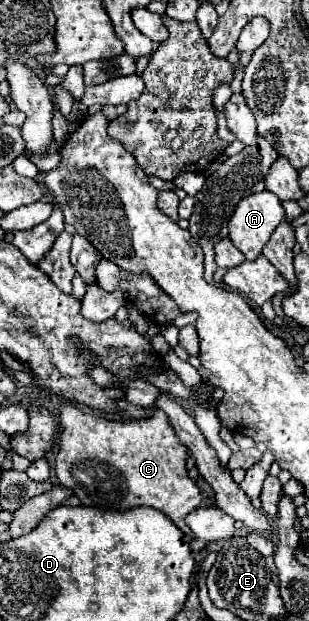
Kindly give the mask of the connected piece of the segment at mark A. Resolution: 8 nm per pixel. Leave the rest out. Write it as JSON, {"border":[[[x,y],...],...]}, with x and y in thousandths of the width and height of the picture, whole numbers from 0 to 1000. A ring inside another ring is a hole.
{"border":[[[874,306],[828,309],[764,329],[738,357],[738,377],[803,419],[828,419],[913,354],[919,335],[900,316]]]}

